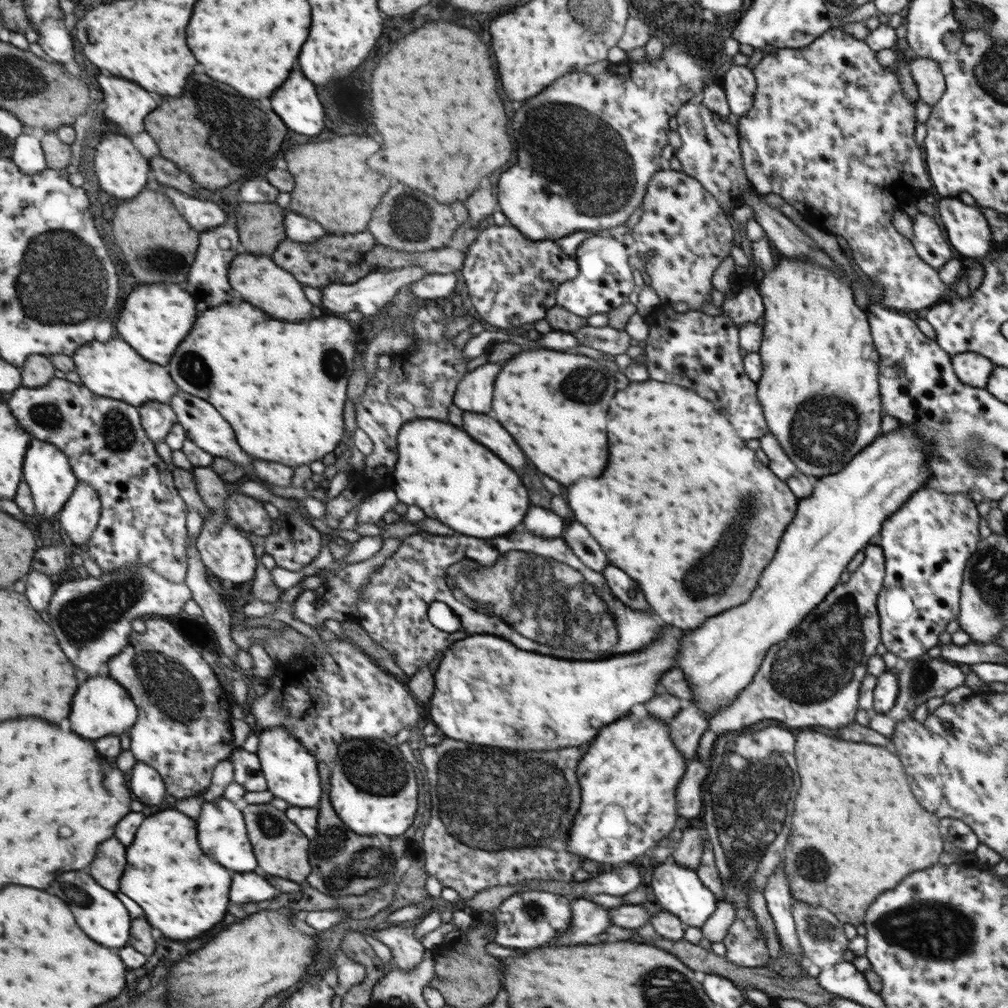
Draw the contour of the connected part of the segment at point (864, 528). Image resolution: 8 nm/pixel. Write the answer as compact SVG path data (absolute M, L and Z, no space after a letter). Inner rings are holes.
M901 424L895 432L879 436L879 440L875 440L875 444L867 448L867 452L859 452L859 456L855 456L851 464L847 464L847 468L843 467L835 474L812 479L811 494L807 498L799 499L798 512L792 519L791 528L787 528L783 544L778 544L779 556L775 556L775 560L770 560L771 568L763 572L763 580L758 580L759 588L754 588L745 603L720 612L706 619L699 628L682 634L678 640L674 666L682 672L685 681L689 683L693 695L691 703L699 707L699 711L705 713L705 717L711 718L717 709L731 703L737 694L751 683L767 649L776 642L789 638L789 633L797 628L806 614L814 610L830 594L843 568L849 564L855 552L861 550L863 544L867 544L871 536L879 532L879 528L882 528L881 522L885 522L887 516L893 515L931 476L926 466L930 448L923 448L919 434L909 432L905 428L914 426Z

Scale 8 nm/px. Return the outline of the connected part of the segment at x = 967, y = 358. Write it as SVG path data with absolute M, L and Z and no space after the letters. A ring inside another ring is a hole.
M962 352L951 357L953 369L960 381L975 388L984 388L993 365L988 358L977 353Z

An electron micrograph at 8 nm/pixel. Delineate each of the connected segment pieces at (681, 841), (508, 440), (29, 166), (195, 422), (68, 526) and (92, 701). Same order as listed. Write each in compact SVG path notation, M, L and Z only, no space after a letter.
M685 828L678 835L677 848L672 851L671 860L678 865L696 870L704 851L704 833L701 828Z
M463 412L463 428L467 428L467 432L471 432L479 444L487 444L495 456L503 456L503 460L507 460L507 464L511 464L511 468L517 472L525 466L525 456L515 446L513 438L493 418L475 412Z
M30 132L17 138L12 159L25 174L37 174L48 168L42 139L35 138Z
M180 389L180 393L174 396L171 406L177 413L179 423L184 426L189 439L195 441L203 450L214 454L215 457L228 458L252 470L251 462L253 462L253 458L233 440L233 428L231 428L231 424L207 400L195 398L193 394L181 392Z
M79 482L78 488L63 507L59 526L73 540L73 544L83 546L88 544L102 519L102 498L88 482Z
M111 676L89 677L79 686L79 696L75 696L75 708L69 720L73 722L75 732L97 740L103 736L123 734L139 724L139 708L123 685Z

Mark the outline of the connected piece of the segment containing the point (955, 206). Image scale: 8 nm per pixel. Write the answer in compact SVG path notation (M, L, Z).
M940 198L936 213L943 220L949 244L967 263L979 260L991 246L991 231L985 217L973 206L961 204L957 198Z

